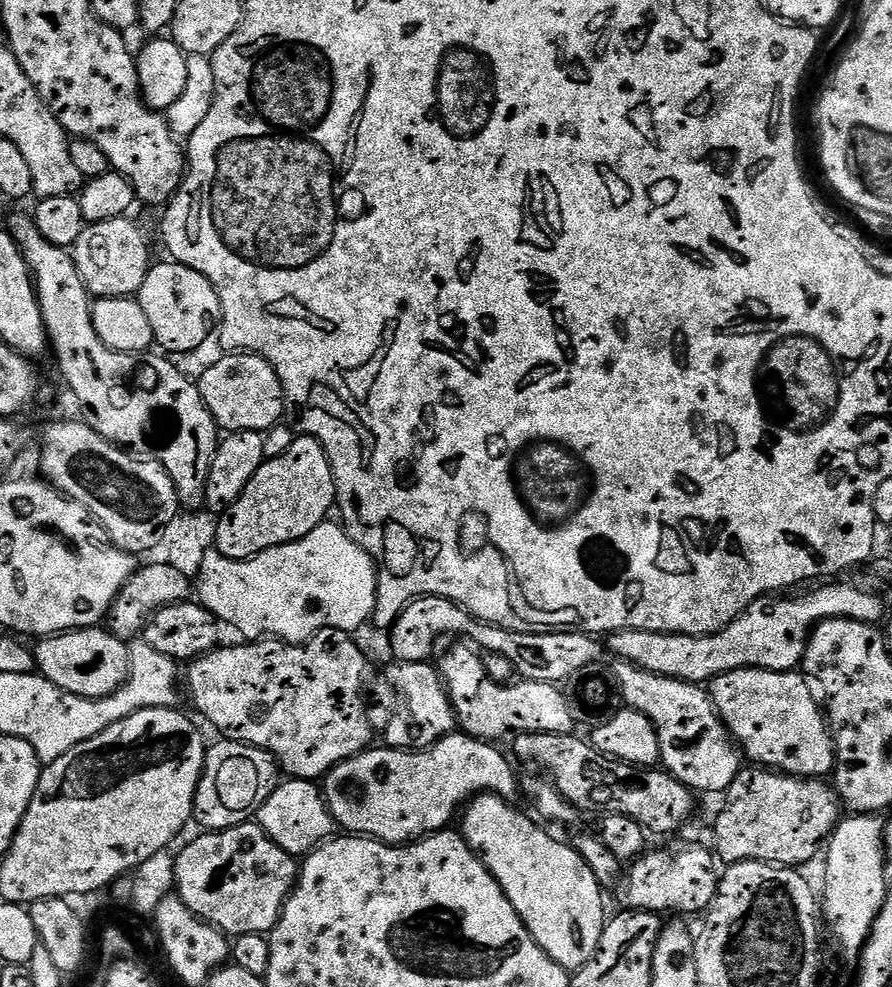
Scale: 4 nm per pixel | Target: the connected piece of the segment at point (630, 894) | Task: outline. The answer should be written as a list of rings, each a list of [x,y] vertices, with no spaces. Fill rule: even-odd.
[[[700,844],[680,848],[677,852],[660,852],[657,856],[652,850],[645,851],[644,855],[631,861],[629,872],[627,869],[626,879],[619,889],[620,900],[624,903],[621,905],[628,910],[660,914],[707,913],[716,897],[718,883],[718,860],[709,849],[708,852]]]

